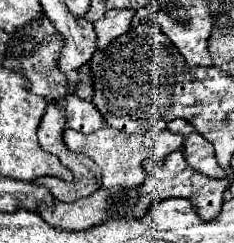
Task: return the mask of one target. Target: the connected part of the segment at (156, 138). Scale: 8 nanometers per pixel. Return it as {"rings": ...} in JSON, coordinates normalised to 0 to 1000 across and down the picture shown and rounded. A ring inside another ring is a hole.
{"rings":[[[436,523],[402,547],[342,547],[316,531],[274,539],[274,588],[299,621],[376,638],[410,679],[436,695],[436,761],[453,770],[590,770],[615,745],[615,663],[641,654],[675,679],[709,663],[735,621],[761,621],[786,588],[778,556],[744,556],[718,531],[684,547],[607,547],[607,556],[547,556],[487,523]]]}

